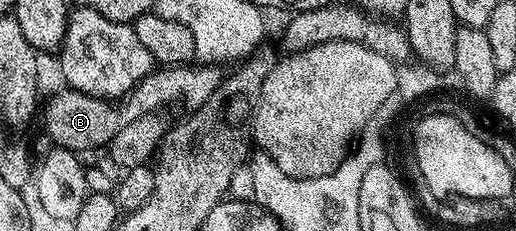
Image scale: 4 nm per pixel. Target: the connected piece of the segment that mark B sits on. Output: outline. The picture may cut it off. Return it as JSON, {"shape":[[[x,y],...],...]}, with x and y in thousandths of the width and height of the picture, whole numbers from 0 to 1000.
{"shape":[[[391,273],[380,286],[312,286],[264,364],[248,416],[219,446],[192,416],[171,416],[140,390],[110,398],[97,424],[89,468],[85,455],[87,554],[109,636],[136,641],[151,667],[167,667],[178,641],[202,645],[219,610],[223,580],[231,580],[231,563],[254,528],[320,476],[312,468],[328,468],[333,450],[360,450],[366,476],[390,468],[428,368],[428,312],[426,290]]]}

